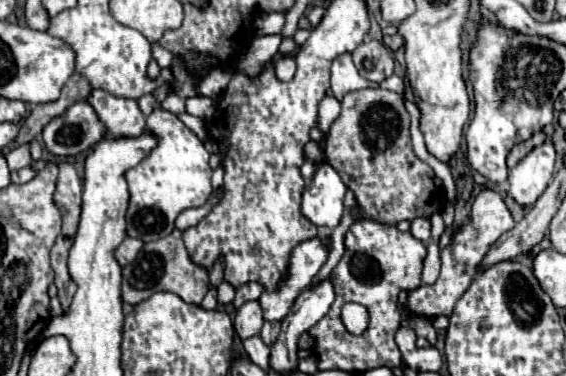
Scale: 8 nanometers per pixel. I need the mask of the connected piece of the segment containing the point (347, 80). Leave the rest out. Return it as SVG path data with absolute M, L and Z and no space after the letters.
M343 53L333 61L333 65L331 65L331 91L337 99L343 99L343 95L353 89L367 89L367 87L375 87L375 83L369 79L363 79L357 73L349 53Z

